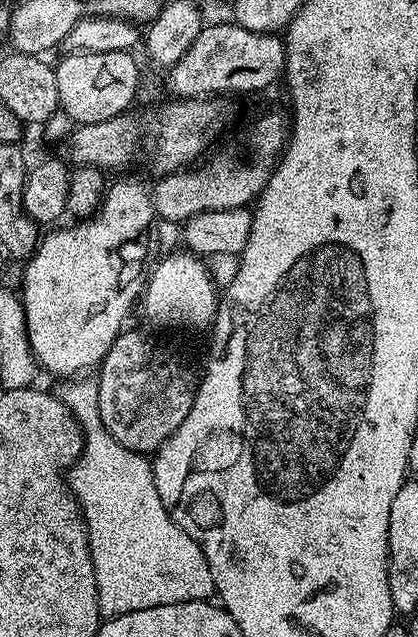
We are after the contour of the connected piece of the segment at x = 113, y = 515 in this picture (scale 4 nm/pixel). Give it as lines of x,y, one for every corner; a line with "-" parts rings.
79,376
74,380
67,380
62,383
63,391
61,397
63,403
73,412
75,419
81,424
83,429
83,452
74,466
69,471
69,485
71,492
79,502
79,507
83,510
83,519
87,521
87,539
89,540
89,548
91,549
91,559
93,560
93,568
97,576
97,596
99,597
99,613
104,619
116,618
117,616
125,616
129,612
141,612
141,608
157,608
165,604
181,604
182,602
202,602
210,599
215,594
215,581
209,572
209,564
205,560
203,550
197,544
197,540
193,540
193,536
189,536
189,532
185,532
176,522
171,519
171,513
165,508
165,504
161,500
161,496
157,492
157,484
155,483
155,471
152,463
148,461
142,454
134,454
129,448
125,448
121,444
117,444
117,440
113,440
113,436
109,434
105,428
105,424
101,422
101,408
97,402
97,392
99,391
98,381
92,380
90,377

